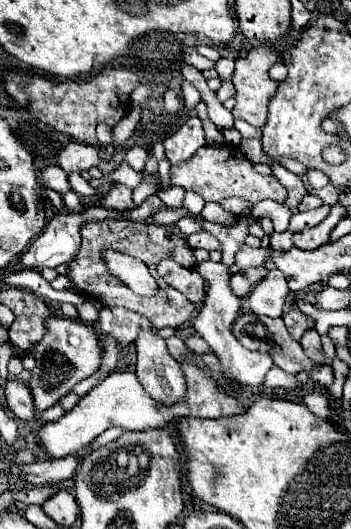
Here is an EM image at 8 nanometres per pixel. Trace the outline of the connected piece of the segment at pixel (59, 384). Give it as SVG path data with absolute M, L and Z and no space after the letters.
M50 317L48 319L48 333L44 339L34 347L36 367L30 371L30 379L26 385L30 387L36 411L46 411L48 407L56 405L64 395L72 391L76 383L90 377L100 367L100 343L92 327L64 319L64 317Z

